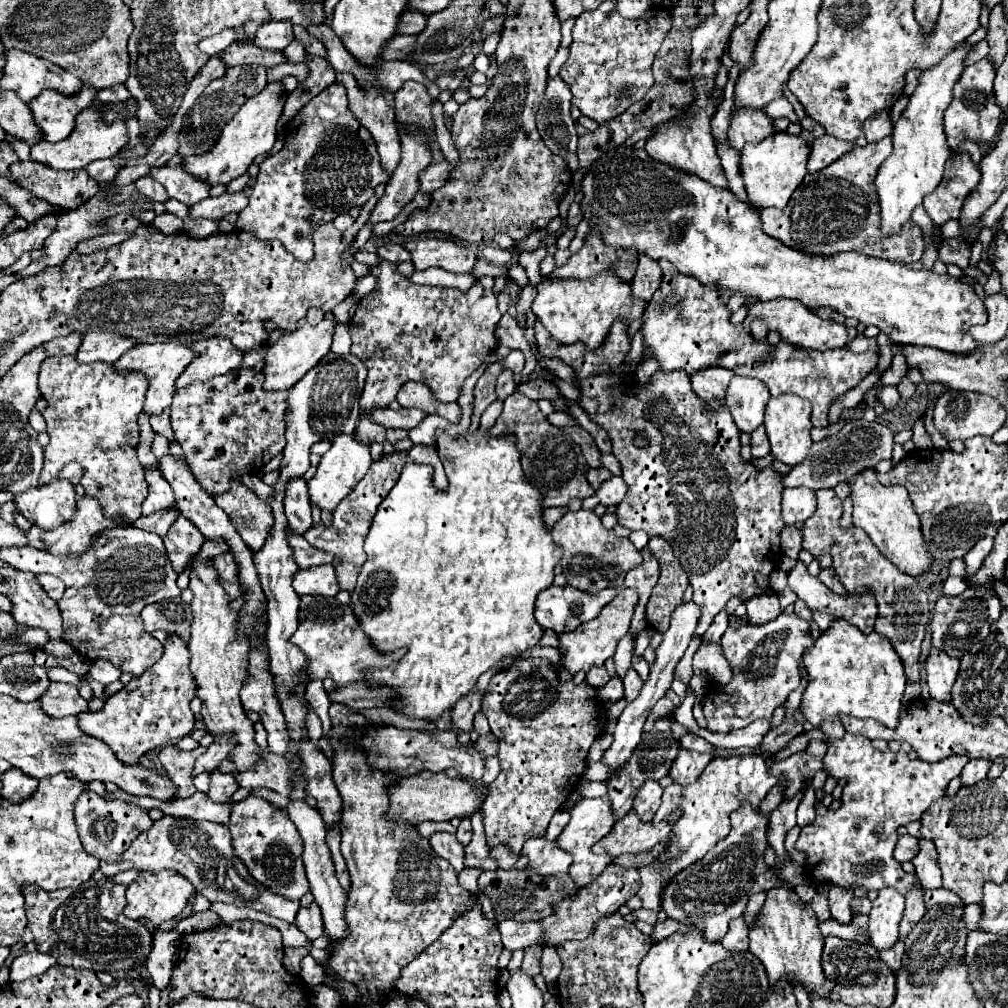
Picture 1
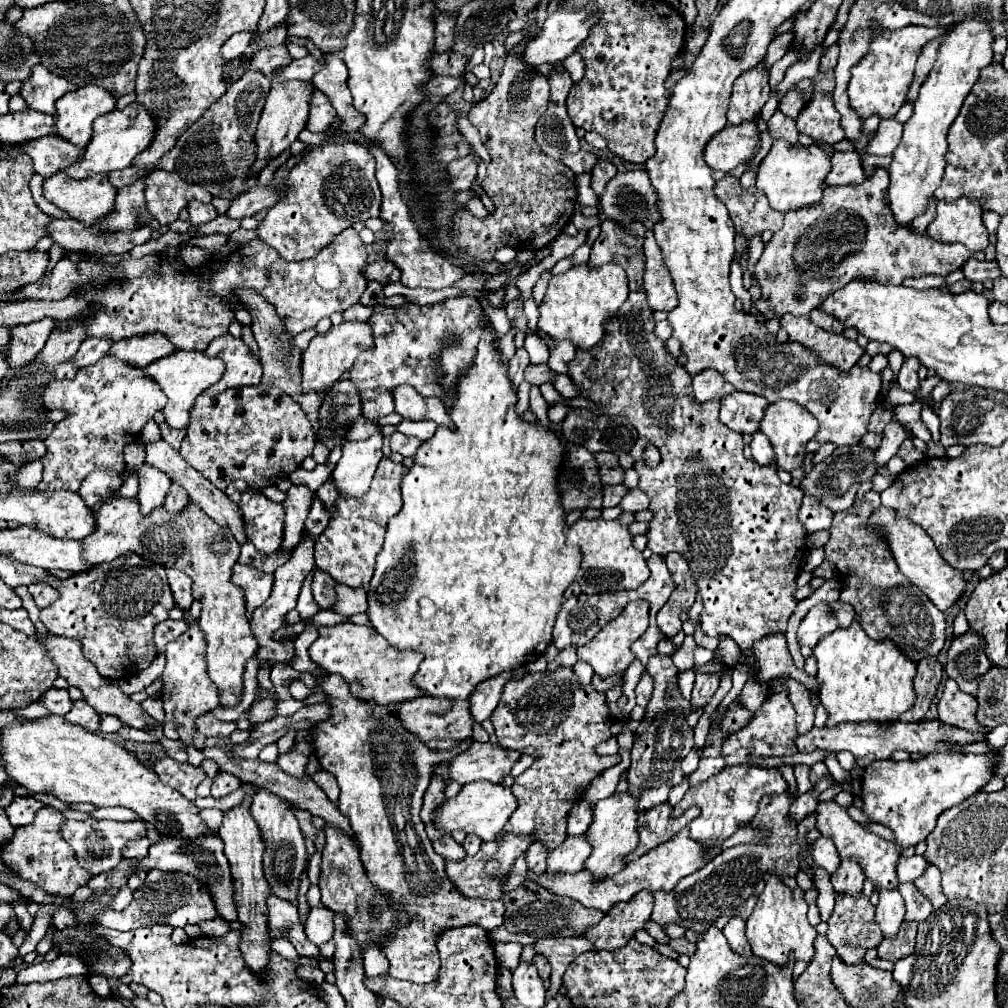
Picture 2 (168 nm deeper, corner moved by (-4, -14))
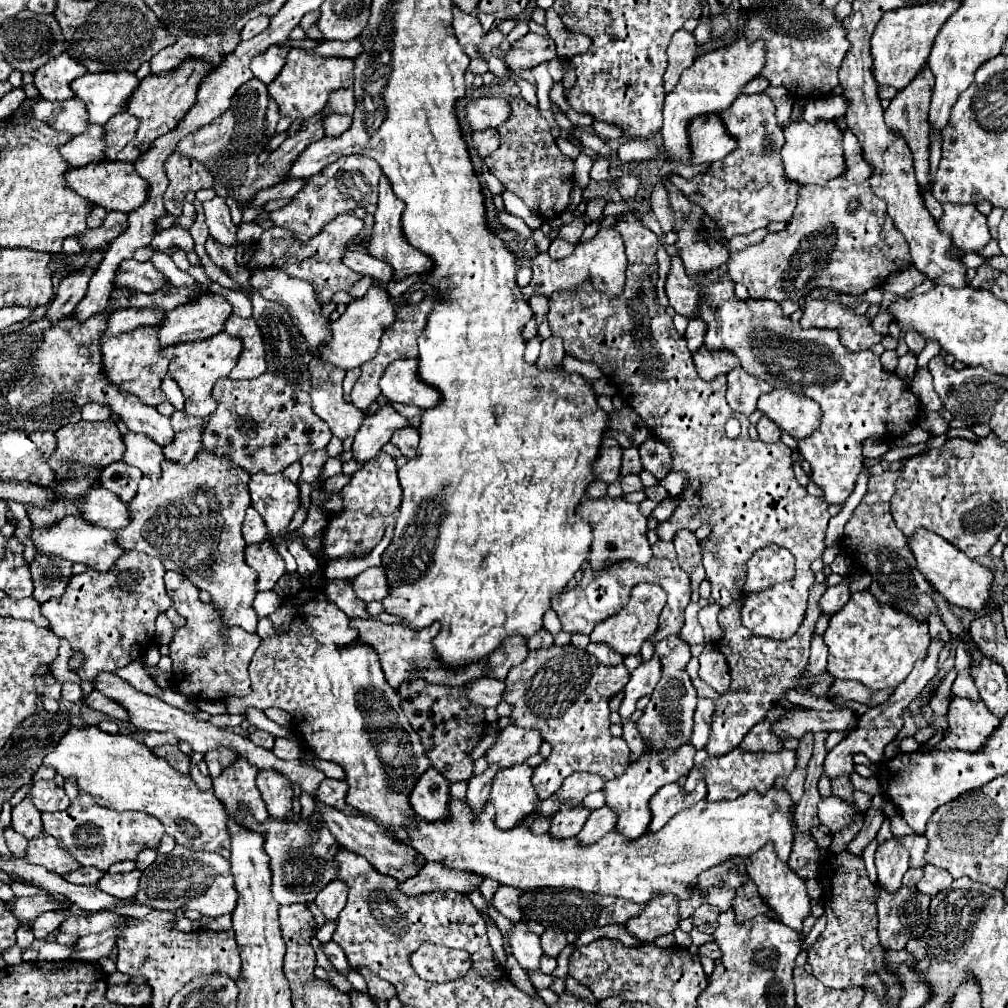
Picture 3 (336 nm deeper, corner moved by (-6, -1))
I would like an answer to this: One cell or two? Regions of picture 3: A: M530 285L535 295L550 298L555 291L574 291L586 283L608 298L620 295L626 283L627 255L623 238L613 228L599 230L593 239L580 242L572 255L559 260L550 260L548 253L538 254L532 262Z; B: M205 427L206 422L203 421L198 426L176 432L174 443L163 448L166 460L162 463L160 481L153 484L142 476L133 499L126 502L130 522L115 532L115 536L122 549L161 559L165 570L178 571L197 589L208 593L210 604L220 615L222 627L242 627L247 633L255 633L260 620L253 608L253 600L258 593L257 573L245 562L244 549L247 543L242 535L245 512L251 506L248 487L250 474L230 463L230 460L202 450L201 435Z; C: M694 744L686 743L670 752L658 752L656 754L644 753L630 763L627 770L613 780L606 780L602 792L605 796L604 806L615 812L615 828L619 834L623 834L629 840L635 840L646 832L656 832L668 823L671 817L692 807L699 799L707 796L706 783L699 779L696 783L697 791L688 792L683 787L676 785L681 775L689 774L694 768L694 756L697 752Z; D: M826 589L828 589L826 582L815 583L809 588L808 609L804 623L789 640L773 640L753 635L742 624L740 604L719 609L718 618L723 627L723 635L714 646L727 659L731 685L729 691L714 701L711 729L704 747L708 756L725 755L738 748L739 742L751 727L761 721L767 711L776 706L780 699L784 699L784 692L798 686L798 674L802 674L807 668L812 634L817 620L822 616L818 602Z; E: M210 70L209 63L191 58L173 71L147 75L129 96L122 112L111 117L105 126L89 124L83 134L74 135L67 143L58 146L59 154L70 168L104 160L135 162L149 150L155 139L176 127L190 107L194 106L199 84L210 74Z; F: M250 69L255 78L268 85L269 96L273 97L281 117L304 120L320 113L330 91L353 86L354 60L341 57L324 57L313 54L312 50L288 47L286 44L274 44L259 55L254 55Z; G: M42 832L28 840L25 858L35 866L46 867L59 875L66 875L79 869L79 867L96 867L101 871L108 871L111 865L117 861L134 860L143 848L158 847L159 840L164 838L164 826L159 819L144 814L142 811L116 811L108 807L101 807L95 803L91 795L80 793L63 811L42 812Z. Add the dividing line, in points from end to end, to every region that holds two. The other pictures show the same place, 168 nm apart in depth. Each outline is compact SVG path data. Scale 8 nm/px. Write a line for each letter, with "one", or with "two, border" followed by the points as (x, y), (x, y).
A: one
B: two, border (201, 450), (185, 465), (177, 464), (169, 459), (166, 460)
C: two, border (674, 782), (661, 786), (650, 797), (648, 831)
D: one
E: two, border (104, 126), (105, 130), (102, 138), (105, 145), (103, 154), (105, 159)
F: two, border (292, 48), (287, 53), (282, 68), (268, 86)
G: two, border (43, 830), (50, 834), (81, 865)

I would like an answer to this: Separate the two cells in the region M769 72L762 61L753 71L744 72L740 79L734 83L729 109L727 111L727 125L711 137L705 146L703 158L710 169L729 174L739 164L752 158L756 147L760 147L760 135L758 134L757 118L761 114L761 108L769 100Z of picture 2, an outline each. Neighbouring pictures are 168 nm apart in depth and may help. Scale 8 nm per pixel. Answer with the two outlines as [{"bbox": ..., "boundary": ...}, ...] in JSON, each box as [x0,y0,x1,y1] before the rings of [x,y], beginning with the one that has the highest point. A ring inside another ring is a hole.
[{"bbox":[727,61,771,125],"boundary":[[[762,61],[753,71],[744,72],[744,75],[736,80],[727,111],[727,125],[756,123],[771,92],[768,74]]]},{"bbox":[703,123,760,174],"boundary":[[[757,123],[725,125],[705,146],[703,158],[707,166],[729,174],[739,164],[752,158],[756,147],[760,147],[760,135],[757,131]]]}]

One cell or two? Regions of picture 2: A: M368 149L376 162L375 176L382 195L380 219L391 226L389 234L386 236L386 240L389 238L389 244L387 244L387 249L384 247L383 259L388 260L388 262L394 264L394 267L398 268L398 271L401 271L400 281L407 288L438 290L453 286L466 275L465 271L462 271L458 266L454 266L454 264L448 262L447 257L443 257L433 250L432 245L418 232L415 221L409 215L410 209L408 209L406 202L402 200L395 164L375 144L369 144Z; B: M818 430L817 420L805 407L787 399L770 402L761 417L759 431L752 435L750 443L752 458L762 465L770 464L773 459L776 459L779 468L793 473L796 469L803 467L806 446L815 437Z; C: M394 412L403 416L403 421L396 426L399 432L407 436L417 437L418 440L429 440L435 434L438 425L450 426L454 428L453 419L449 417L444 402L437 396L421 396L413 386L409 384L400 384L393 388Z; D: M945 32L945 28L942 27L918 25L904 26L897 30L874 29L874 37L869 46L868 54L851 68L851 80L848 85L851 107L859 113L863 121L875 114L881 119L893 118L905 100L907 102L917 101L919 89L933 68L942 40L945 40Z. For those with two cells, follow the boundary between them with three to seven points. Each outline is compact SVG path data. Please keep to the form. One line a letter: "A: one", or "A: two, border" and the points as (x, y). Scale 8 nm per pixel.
A: one
B: two, border (759, 431), (770, 442), (775, 458)
C: two, border (403, 419), (426, 419), (438, 424)
D: two, border (944, 34), (931, 39), (919, 52), (913, 68), (913, 76), (906, 92), (906, 99)

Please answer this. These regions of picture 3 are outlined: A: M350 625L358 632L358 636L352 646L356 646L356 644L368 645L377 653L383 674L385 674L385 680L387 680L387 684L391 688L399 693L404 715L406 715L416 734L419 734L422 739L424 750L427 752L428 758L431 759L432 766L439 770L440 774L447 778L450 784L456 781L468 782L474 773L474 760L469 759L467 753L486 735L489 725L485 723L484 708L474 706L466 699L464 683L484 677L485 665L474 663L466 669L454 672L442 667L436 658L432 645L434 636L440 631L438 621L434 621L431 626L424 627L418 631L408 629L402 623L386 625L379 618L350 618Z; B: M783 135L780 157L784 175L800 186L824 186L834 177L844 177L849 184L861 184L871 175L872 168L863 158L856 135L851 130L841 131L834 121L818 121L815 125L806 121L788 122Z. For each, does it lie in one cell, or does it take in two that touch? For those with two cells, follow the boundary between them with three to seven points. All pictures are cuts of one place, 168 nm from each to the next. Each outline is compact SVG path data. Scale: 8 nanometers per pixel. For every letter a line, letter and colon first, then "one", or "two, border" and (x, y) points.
A: two, border (463, 686), (447, 686), (431, 683), (419, 677), (409, 676), (398, 687), (398, 690)
B: two, border (842, 131), (841, 145), (845, 164), (843, 176)

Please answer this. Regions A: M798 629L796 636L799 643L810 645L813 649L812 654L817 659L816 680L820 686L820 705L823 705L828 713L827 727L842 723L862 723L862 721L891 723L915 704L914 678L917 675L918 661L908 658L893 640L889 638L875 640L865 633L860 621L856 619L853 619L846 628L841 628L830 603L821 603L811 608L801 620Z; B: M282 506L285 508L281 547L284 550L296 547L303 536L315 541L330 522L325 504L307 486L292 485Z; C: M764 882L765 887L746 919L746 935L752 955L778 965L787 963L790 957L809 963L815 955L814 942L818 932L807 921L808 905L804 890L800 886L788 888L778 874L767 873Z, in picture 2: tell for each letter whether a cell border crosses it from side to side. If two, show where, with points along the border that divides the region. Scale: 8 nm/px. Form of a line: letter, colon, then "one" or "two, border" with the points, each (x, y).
A: two, border (839, 627), (827, 633), (814, 648)
B: two, border (314, 495), (308, 514), (303, 522), (301, 533), (303, 535)
C: one

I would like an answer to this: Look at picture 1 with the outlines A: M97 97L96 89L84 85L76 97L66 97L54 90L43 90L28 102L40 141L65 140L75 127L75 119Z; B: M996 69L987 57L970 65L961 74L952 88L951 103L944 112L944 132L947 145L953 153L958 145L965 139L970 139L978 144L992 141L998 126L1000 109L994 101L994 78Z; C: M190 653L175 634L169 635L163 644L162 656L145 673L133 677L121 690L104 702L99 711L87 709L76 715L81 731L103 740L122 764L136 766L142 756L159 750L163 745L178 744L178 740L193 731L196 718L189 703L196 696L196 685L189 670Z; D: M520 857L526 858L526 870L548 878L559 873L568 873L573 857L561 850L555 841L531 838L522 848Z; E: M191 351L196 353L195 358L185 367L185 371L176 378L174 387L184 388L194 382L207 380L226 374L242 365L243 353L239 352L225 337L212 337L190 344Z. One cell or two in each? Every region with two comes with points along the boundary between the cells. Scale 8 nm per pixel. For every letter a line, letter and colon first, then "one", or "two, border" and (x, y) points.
A: one
B: one
C: one
D: one
E: one

